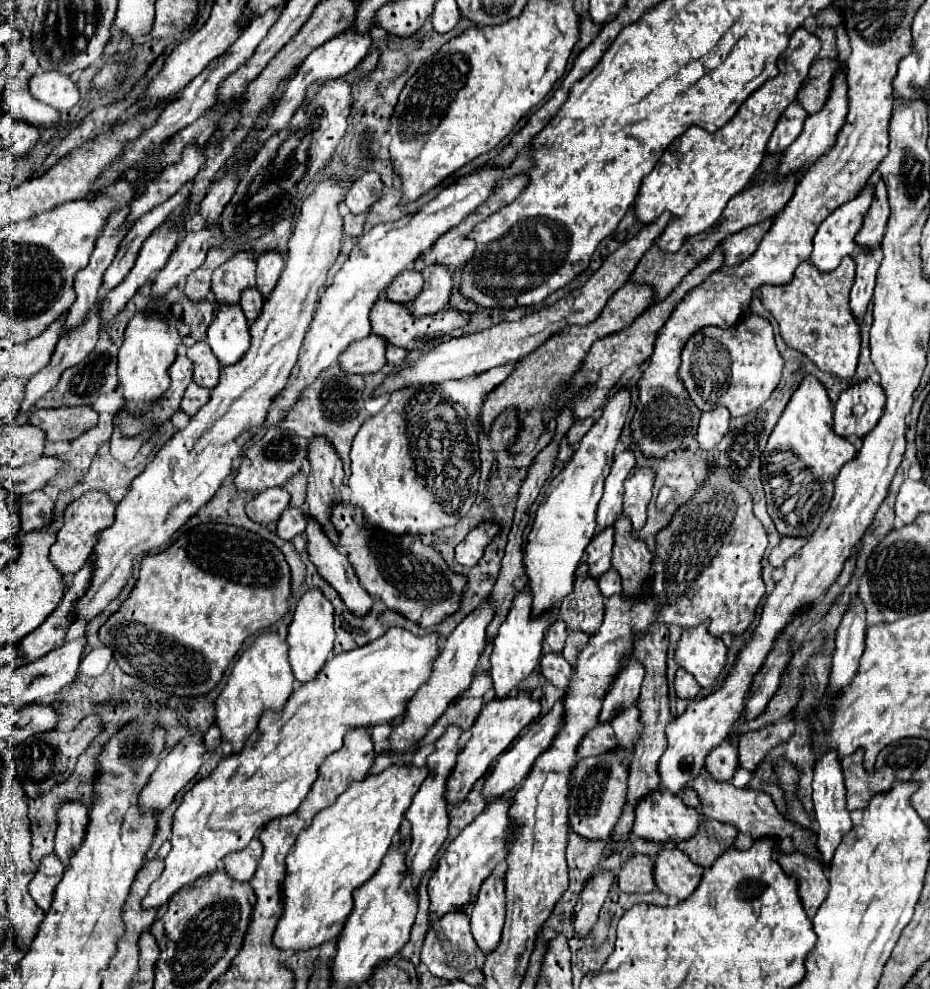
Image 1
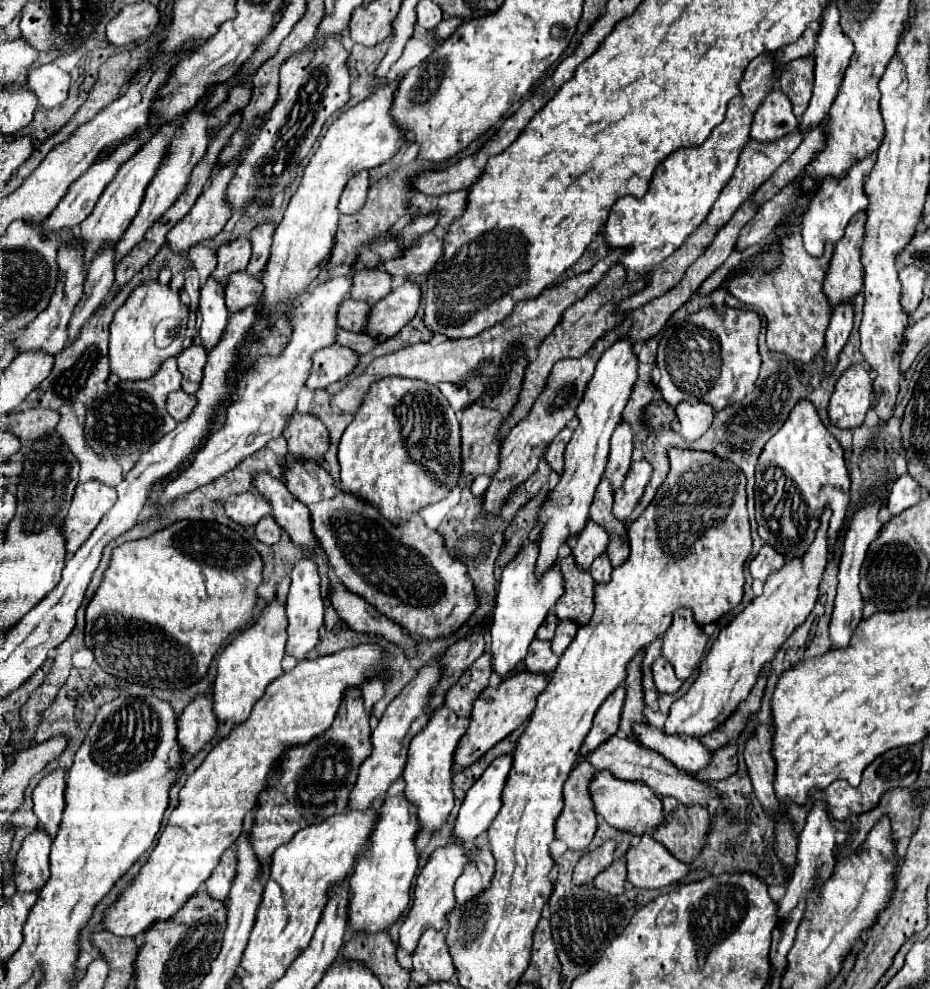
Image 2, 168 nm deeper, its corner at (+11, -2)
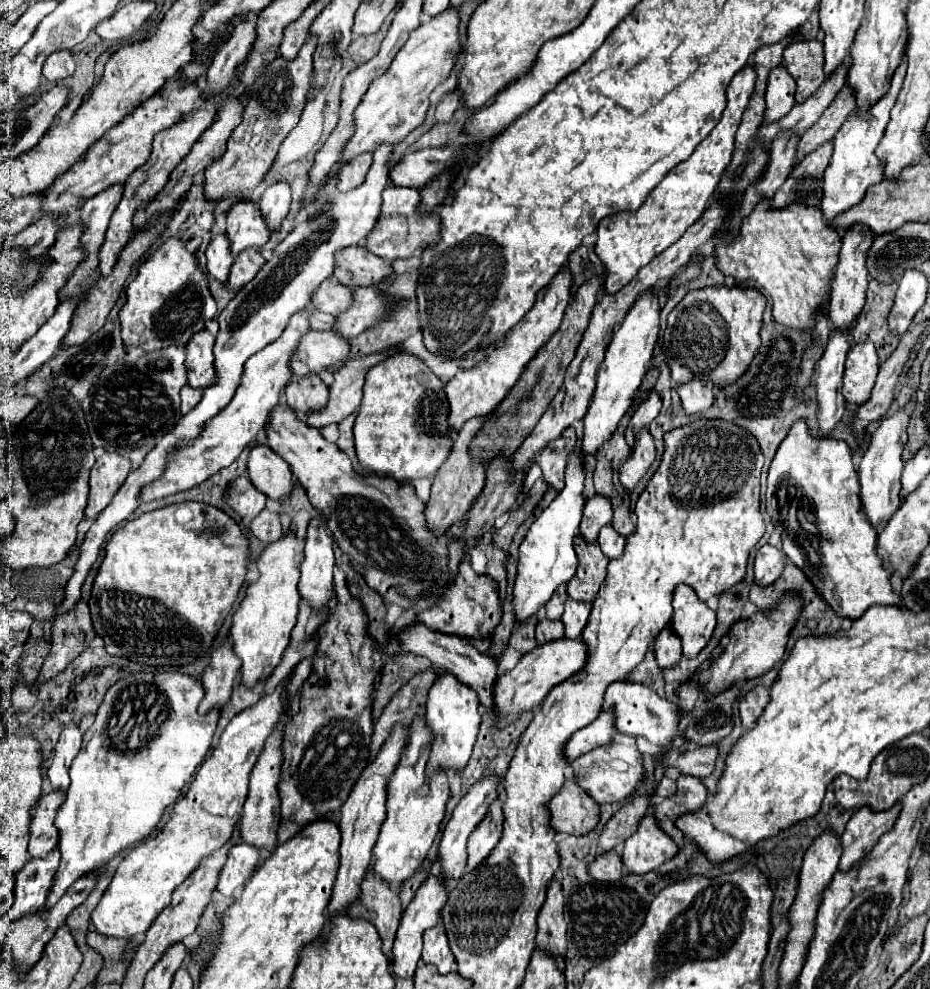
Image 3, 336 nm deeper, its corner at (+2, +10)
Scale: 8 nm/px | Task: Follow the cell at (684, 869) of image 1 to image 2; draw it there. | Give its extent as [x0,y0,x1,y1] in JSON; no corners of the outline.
[627,833,689,889]

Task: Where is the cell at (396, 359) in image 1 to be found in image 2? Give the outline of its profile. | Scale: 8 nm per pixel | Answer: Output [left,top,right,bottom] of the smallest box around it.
[335,329,379,355]

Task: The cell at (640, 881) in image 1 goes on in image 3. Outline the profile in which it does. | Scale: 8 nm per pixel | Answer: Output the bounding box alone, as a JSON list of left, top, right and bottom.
[588,849,622,881]

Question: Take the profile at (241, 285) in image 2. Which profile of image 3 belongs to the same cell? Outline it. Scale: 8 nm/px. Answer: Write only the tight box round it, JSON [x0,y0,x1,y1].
[228,249,264,289]

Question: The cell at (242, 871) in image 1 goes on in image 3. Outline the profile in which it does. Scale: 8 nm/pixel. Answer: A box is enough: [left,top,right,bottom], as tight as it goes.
[216,843,262,897]

